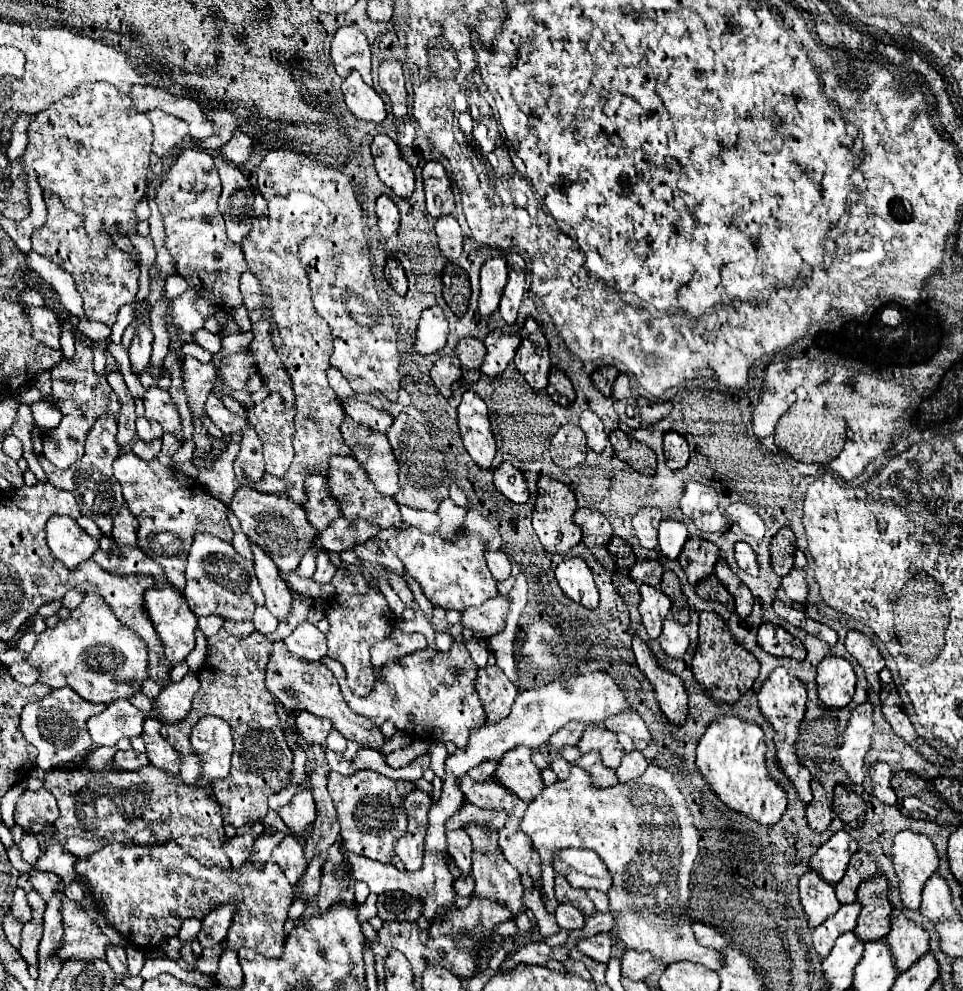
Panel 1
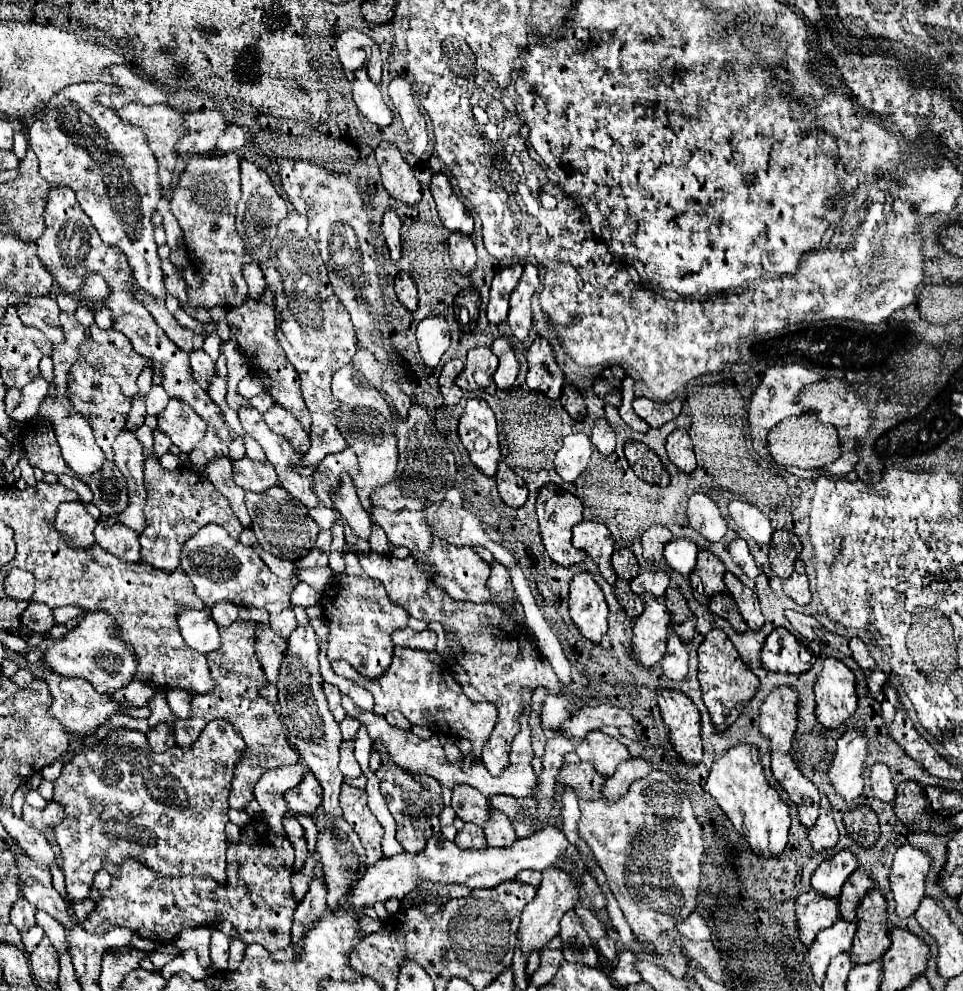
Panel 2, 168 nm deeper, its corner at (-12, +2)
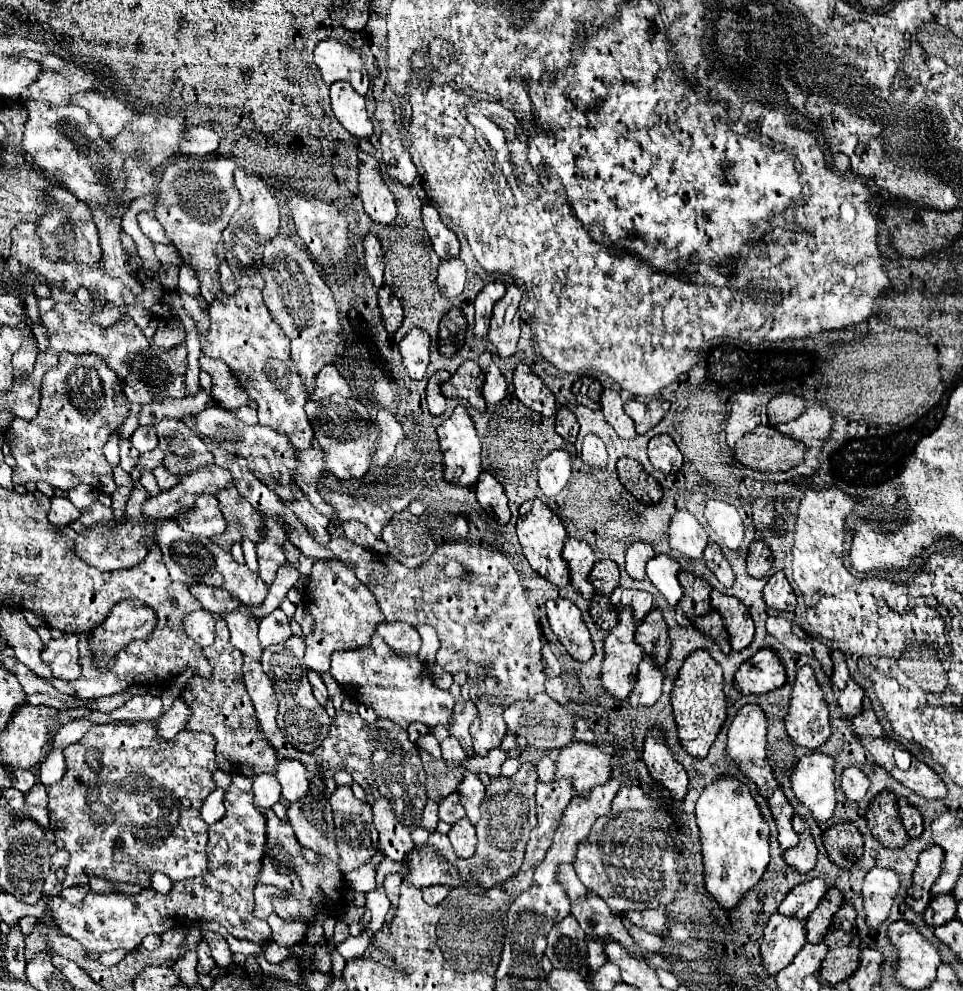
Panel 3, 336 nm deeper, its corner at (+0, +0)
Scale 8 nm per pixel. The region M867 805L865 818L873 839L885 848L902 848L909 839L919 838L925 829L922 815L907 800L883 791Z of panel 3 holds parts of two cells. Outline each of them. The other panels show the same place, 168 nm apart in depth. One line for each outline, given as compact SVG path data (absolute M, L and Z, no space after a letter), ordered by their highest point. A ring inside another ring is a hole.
M883 791L875 797L865 811L869 832L885 848L902 848L909 842L909 836L898 817L897 796Z
M899 799L897 801L897 811L900 822L904 826L909 839L919 838L925 829L922 825L922 815L916 807L908 804L907 800Z

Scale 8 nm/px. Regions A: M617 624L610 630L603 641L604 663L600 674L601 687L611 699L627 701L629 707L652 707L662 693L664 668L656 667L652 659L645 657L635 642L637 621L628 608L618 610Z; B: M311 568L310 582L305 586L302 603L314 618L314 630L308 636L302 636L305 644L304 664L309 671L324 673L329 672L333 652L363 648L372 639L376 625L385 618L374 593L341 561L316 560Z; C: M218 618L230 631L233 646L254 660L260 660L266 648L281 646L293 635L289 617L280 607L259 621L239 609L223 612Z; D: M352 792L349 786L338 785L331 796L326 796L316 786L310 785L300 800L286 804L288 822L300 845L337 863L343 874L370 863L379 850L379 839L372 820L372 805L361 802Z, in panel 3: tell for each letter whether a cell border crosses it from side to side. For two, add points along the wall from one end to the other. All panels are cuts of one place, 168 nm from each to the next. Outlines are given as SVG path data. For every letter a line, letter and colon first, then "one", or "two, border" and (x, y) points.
A: two, border (644, 656), (637, 665), (635, 683), (627, 696), (627, 700)
B: one
C: two, border (259, 621), (256, 629), (256, 638), (259, 645), (264, 649)
D: two, border (329, 796), (328, 801), (331, 807), (338, 863)

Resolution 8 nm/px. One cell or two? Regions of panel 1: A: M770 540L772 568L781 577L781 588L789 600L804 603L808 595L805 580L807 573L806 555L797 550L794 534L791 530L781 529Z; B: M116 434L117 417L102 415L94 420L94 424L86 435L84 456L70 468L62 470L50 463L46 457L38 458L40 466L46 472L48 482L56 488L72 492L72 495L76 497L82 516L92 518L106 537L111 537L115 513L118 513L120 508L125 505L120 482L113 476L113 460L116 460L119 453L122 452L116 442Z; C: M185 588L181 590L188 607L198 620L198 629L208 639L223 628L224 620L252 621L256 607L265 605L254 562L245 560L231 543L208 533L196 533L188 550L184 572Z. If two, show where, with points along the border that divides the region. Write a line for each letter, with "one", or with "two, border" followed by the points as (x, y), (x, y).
A: two, border (797, 550), (794, 553), (793, 566), (781, 577)
B: one
C: two, border (197, 617), (213, 614), (224, 619)

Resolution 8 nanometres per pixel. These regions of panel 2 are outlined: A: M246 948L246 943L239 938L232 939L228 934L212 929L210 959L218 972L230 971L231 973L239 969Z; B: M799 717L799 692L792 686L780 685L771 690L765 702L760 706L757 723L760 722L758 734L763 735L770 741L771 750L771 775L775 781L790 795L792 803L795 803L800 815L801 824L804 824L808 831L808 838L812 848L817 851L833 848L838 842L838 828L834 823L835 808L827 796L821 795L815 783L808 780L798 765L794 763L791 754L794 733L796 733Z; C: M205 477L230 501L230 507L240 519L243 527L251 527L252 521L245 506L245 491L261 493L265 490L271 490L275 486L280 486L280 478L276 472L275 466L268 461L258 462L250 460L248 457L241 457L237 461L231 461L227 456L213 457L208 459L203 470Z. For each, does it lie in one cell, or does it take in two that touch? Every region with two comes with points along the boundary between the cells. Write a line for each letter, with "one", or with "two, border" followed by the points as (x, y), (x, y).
A: two, border (233, 939), (228, 946), (227, 970)
B: two, border (822, 796), (819, 802), (820, 810), (818, 816), (810, 829)
C: two, border (233, 461), (232, 480), (245, 490)

